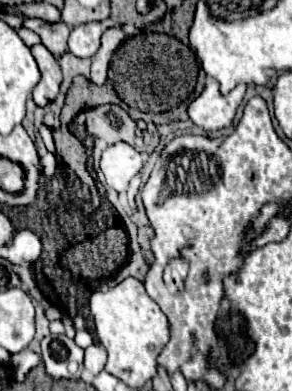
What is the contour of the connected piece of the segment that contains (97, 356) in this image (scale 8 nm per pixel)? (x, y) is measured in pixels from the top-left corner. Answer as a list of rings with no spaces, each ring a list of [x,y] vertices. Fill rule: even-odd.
[[[92,343],[90,347],[86,347],[84,353],[84,367],[92,373],[98,375],[100,371],[104,371],[106,365],[106,349],[102,343]]]

